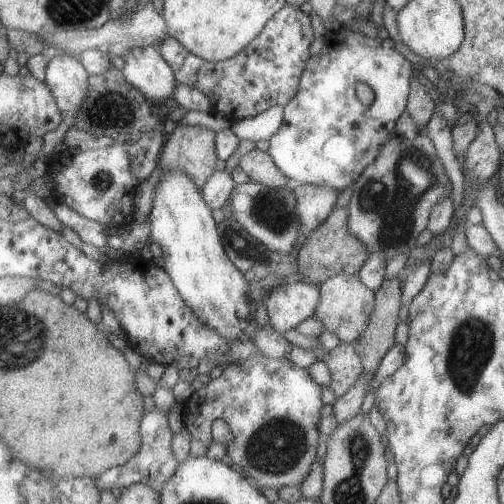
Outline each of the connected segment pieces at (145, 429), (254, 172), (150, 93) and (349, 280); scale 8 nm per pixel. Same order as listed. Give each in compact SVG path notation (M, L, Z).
M156 406L151 412L144 412L139 431L141 434L140 450L123 465L112 467L95 477L100 494L102 491L110 490L115 486L125 489L136 483L147 484L159 492L167 480L174 476L180 462L172 450L173 435L168 426L168 415Z
M254 149L241 157L239 164L252 181L261 182L275 189L288 188L294 190L298 183L287 176L275 165L268 152Z
M154 47L128 51L122 55L127 82L137 88L157 108L174 98L177 85L172 67Z
M346 273L330 277L319 289L320 300L312 317L317 317L322 322L323 330L335 334L344 343L353 343L356 338L361 338L369 327L375 307L375 292L371 291L358 275L350 276Z

